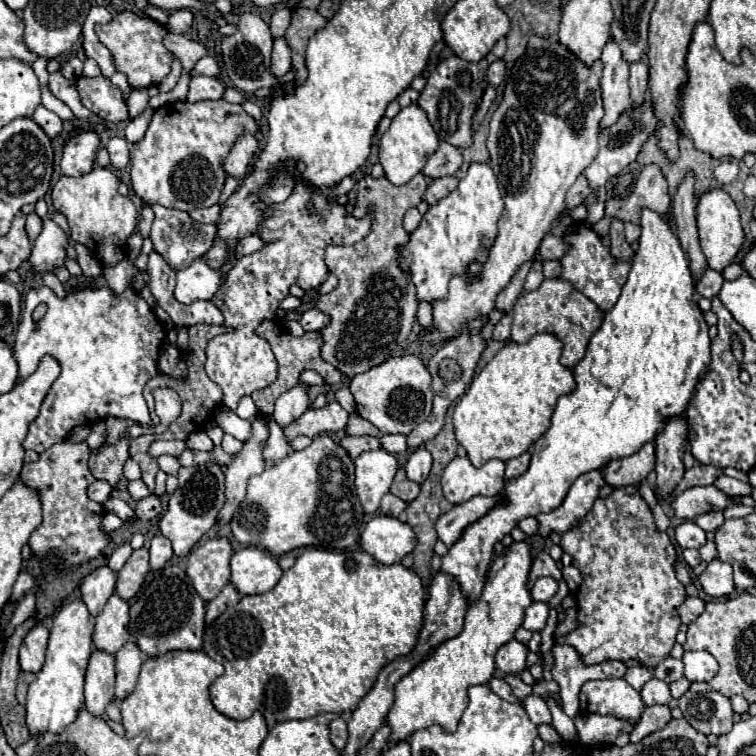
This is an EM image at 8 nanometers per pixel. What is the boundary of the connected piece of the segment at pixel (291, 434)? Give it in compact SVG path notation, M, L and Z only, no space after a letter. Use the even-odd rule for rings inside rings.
M331 401L321 409L307 409L297 421L285 427L285 435L289 441L295 439L297 435L315 437L319 433L339 431L347 425L347 421L349 421L349 413L337 401Z

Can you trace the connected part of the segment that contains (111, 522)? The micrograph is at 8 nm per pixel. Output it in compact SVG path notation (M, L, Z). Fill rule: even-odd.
M105 513L102 519L102 528L106 533L119 529L124 524L124 521L112 513Z

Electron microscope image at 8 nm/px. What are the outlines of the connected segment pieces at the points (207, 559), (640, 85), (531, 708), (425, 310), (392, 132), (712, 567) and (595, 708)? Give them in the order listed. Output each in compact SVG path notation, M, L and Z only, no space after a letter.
M215 537L199 543L187 561L187 575L197 593L209 601L219 595L223 585L231 579L233 547L227 537Z
M643 61L631 65L631 77L629 77L629 87L631 87L631 105L637 107L645 101L645 91L647 91L647 79L649 79L649 67Z
M537 695L527 697L527 699L523 701L523 707L525 707L527 715L531 717L531 721L533 721L535 725L543 725L543 723L551 725L551 713L549 713L545 701L539 701Z
M419 303L417 323L421 325L421 329L427 329L427 331L433 329L433 309L429 303Z
M419 105L403 107L391 121L391 127L381 135L379 141L379 163L385 169L385 177L393 185L405 185L413 175L421 173L425 167L425 161L437 151L439 139L433 131L425 111Z
M721 559L711 561L705 571L699 577L703 591L711 597L727 597L735 593L735 583L733 583L733 567Z
M603 679L603 681L587 681L579 693L581 711L583 707L591 713L611 715L617 719L625 719L629 723L637 723L645 711L645 703L625 679Z

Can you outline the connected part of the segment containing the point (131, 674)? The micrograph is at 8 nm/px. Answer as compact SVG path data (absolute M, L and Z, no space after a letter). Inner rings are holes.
M127 641L117 651L115 661L117 661L117 683L115 683L115 701L117 701L129 695L129 691L133 691L143 665L143 653L135 641Z

